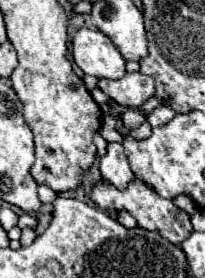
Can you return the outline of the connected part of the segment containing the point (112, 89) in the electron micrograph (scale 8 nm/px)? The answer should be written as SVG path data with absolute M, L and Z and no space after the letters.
M128 72L120 80L100 80L98 88L122 106L140 106L154 96L154 80L142 72Z

